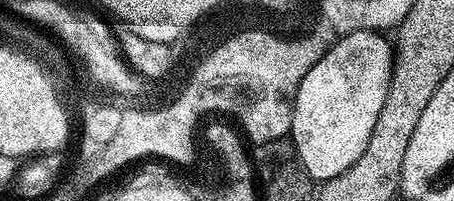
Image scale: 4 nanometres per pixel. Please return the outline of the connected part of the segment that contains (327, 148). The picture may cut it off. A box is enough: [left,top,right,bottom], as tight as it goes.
[289,29,393,183]

